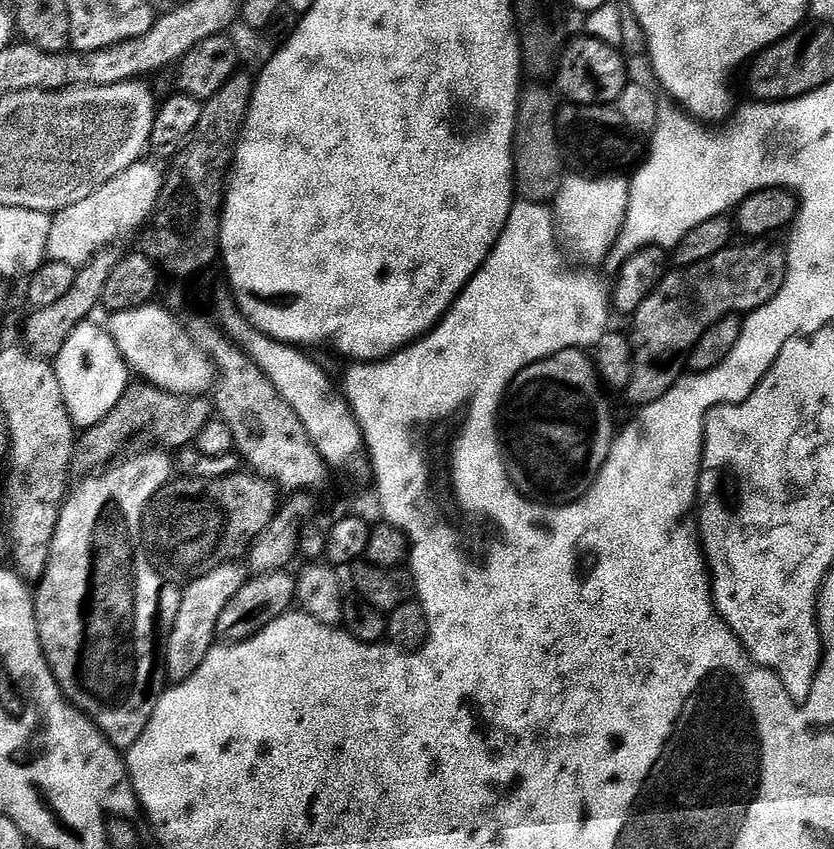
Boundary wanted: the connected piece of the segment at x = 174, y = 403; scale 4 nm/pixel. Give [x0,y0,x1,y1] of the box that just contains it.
[74,383,214,470]

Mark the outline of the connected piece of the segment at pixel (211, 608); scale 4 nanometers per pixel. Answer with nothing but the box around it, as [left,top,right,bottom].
[162,562,248,683]

